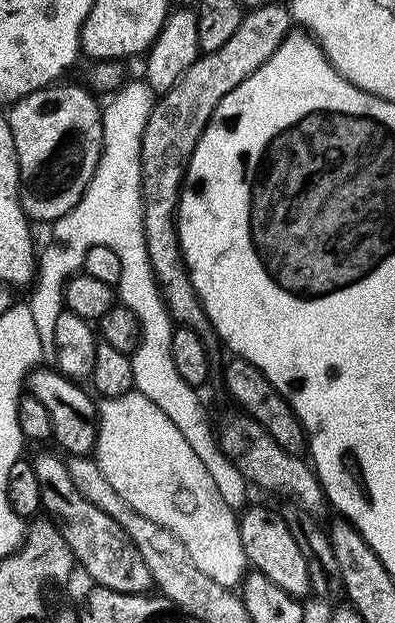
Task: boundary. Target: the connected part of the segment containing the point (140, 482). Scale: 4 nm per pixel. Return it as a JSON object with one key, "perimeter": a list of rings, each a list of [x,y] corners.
{"perimeter":[[[132,389],[128,395],[103,399],[98,404],[98,431],[93,458],[109,485],[125,497],[134,511],[169,529],[189,549],[193,565],[213,577],[217,585],[238,588],[249,571],[247,554],[241,545],[239,519],[217,493],[209,469],[189,449],[181,429],[173,425],[149,397]]]}

